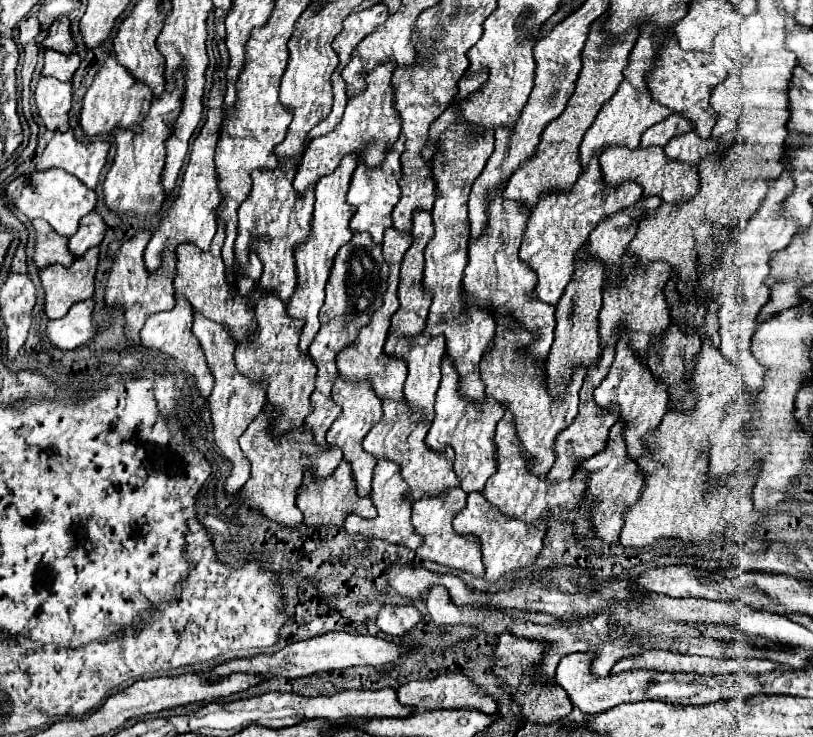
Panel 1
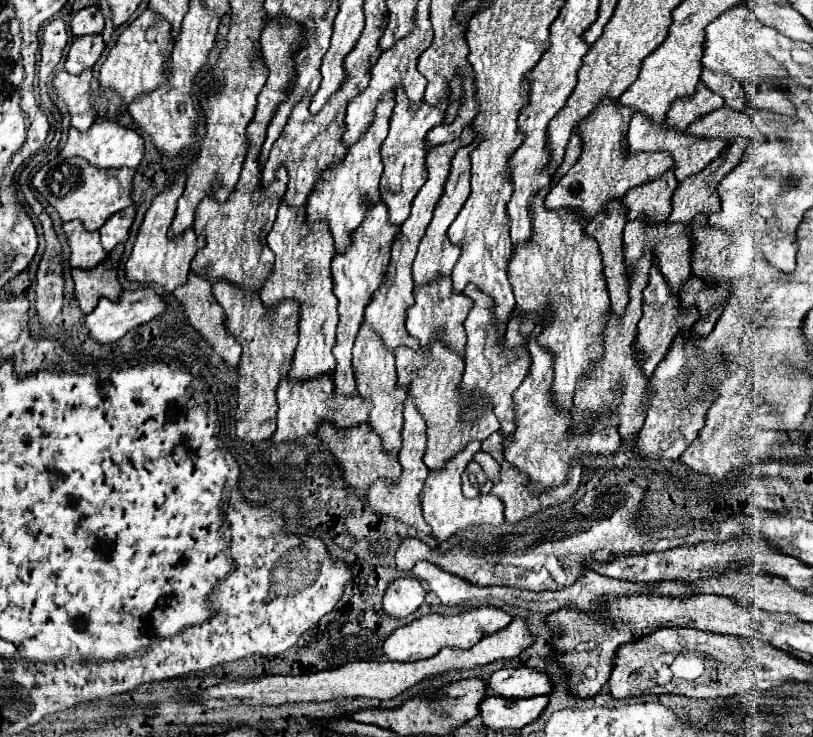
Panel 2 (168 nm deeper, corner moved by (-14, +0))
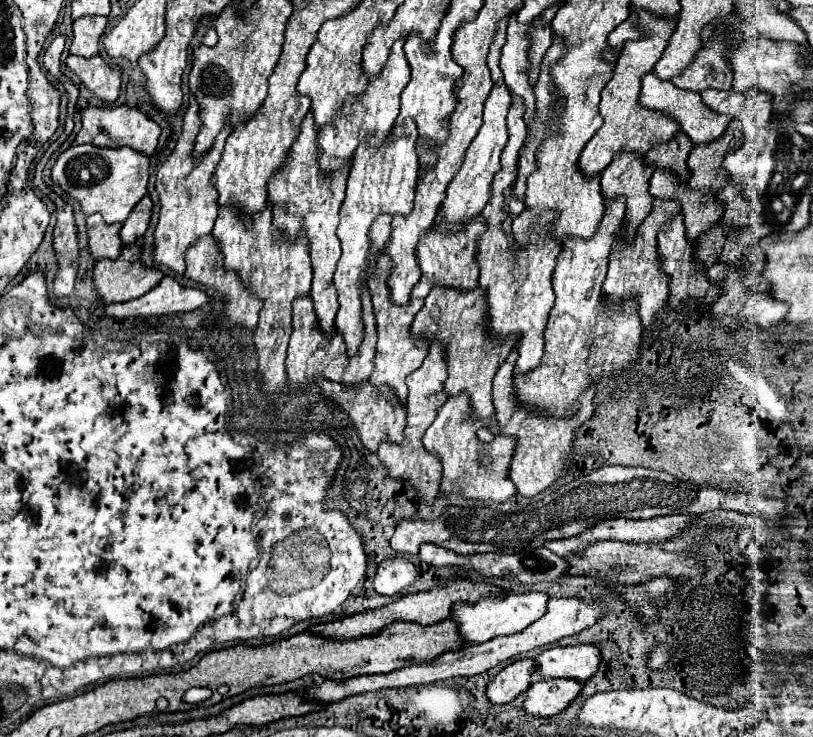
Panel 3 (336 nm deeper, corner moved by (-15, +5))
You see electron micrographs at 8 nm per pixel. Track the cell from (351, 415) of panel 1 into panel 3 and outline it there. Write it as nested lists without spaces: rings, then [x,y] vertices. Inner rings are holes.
[[[380,255],[378,259],[378,269],[376,273],[370,277],[368,281],[368,289],[370,289],[370,297],[372,297],[372,305],[374,305],[374,317],[376,317],[376,333],[378,333],[378,343],[376,343],[376,369],[370,377],[370,383],[376,385],[376,387],[390,387],[394,389],[398,401],[404,405],[406,403],[406,395],[408,395],[408,389],[406,389],[406,375],[410,375],[412,371],[416,371],[424,357],[428,355],[428,343],[424,341],[414,341],[410,337],[410,323],[414,319],[414,315],[420,311],[420,307],[424,305],[422,299],[414,299],[410,301],[406,307],[400,307],[400,305],[394,305],[390,303],[388,299],[388,287],[386,287],[386,271],[388,271],[388,257],[386,255]]]

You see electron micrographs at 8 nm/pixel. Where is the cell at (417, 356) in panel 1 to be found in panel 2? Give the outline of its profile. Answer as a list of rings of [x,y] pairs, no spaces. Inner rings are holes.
[[[439,276],[437,280],[433,280],[431,284],[425,284],[421,288],[415,288],[413,292],[415,296],[415,304],[407,310],[407,332],[415,338],[419,338],[419,342],[425,346],[431,338],[439,338],[449,344],[449,348],[453,348],[459,356],[463,356],[463,348],[465,348],[465,328],[463,322],[473,306],[473,300],[469,296],[465,296],[463,292],[453,292],[453,280],[451,276]]]

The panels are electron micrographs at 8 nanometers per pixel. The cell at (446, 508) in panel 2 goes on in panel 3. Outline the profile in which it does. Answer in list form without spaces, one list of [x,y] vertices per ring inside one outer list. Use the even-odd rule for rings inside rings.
[[[458,395],[458,397],[450,397],[438,411],[434,423],[426,429],[422,443],[424,449],[440,459],[442,465],[442,479],[440,479],[440,493],[442,495],[452,495],[458,493],[464,499],[478,499],[478,501],[496,501],[496,503],[504,503],[508,499],[514,497],[516,489],[512,485],[512,481],[508,481],[508,463],[512,457],[512,447],[514,441],[512,437],[500,437],[496,435],[492,443],[488,445],[478,445],[476,439],[476,431],[480,427],[486,427],[488,431],[496,431],[496,419],[494,415],[488,419],[480,419],[480,421],[472,421],[468,415],[470,407],[468,407],[468,395]],[[478,453],[486,455],[490,459],[488,467],[480,467],[478,461]]]

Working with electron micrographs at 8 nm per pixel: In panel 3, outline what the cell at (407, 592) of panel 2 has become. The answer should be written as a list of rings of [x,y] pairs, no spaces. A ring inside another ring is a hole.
[[[394,557],[380,563],[376,577],[374,577],[374,589],[380,595],[400,595],[408,585],[412,585],[416,579],[416,567],[404,559]]]

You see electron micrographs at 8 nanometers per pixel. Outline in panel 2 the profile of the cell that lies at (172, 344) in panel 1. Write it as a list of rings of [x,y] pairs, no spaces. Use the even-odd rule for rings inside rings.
[[[189,274],[187,282],[183,286],[179,286],[173,292],[175,298],[179,298],[183,302],[183,312],[189,320],[191,326],[195,326],[195,330],[199,330],[203,334],[203,338],[213,346],[213,350],[229,364],[229,366],[237,366],[239,364],[239,356],[241,356],[241,344],[227,332],[225,328],[225,312],[221,308],[221,304],[215,300],[213,292],[211,292],[211,282],[197,276],[197,274]]]

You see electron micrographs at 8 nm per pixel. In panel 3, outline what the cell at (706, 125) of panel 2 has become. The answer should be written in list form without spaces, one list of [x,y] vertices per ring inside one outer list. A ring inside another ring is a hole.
[[[704,91],[702,95],[704,99],[704,105],[714,111],[714,113],[720,113],[720,115],[732,115],[734,119],[740,119],[740,121],[756,121],[758,127],[766,127],[768,121],[770,121],[770,95],[768,93],[760,93],[760,91],[750,91],[750,93],[734,93],[734,91]]]

